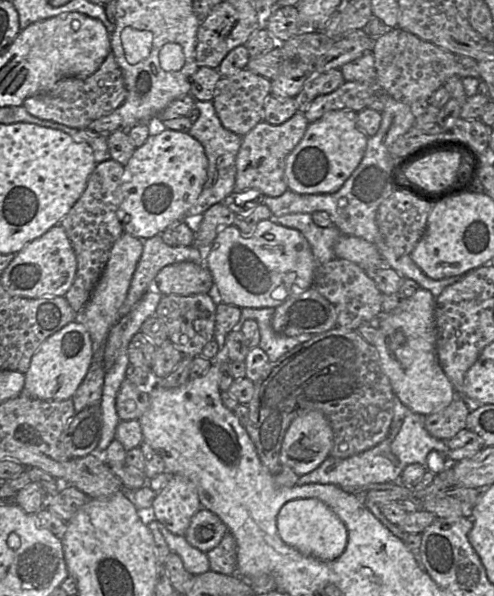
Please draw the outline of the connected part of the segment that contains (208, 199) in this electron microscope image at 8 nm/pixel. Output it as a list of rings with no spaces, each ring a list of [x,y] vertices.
[[[197,100],[195,106],[199,110],[200,115],[197,121],[192,124],[188,133],[204,147],[208,159],[208,169],[207,181],[204,184],[202,192],[195,204],[187,212],[187,216],[190,217],[203,214],[212,205],[224,202],[227,196],[235,192],[236,157],[243,138],[222,125],[212,101]]]

